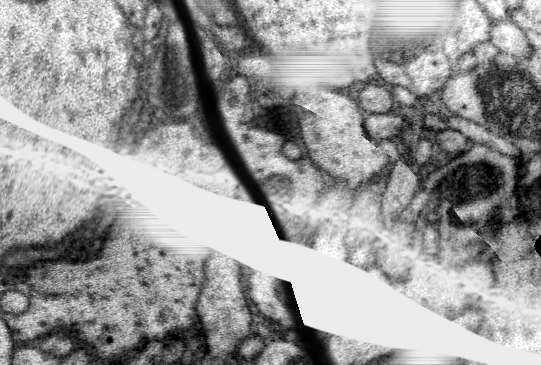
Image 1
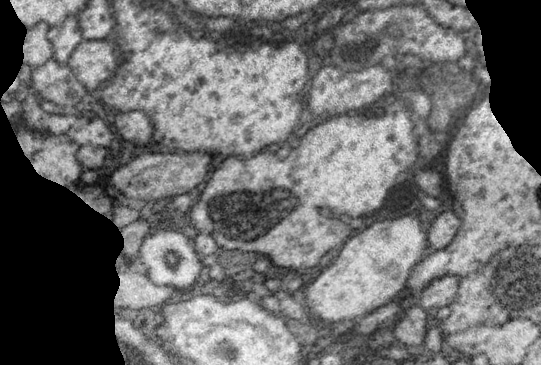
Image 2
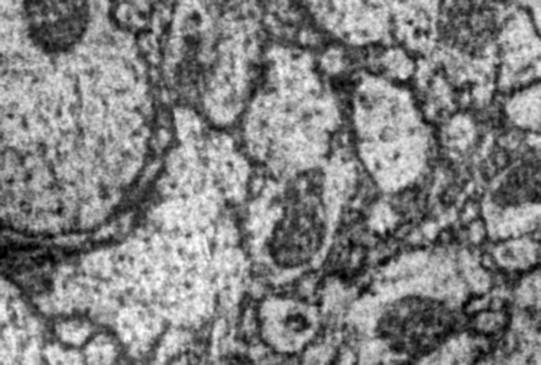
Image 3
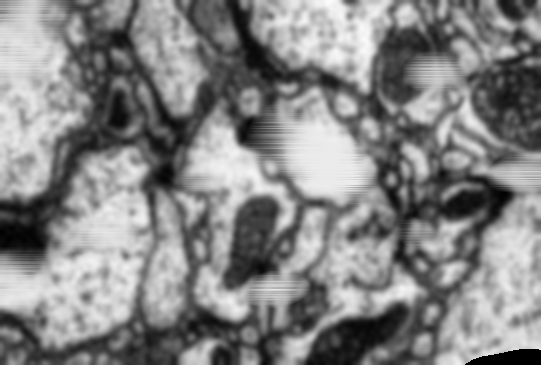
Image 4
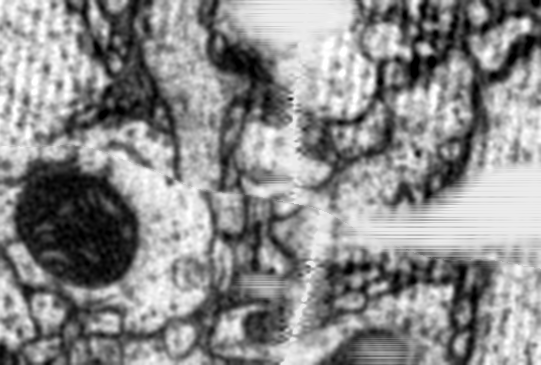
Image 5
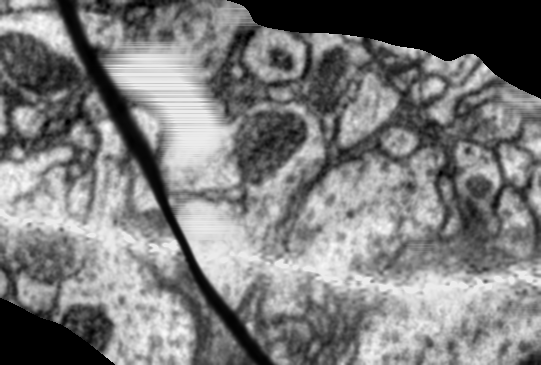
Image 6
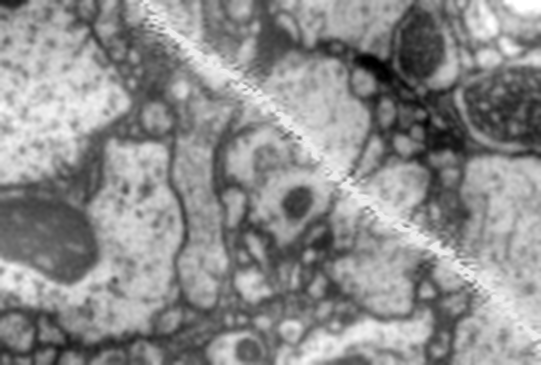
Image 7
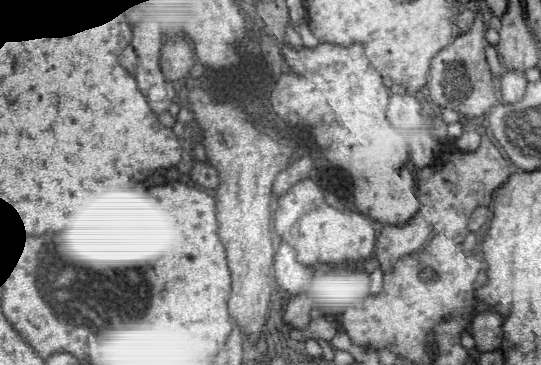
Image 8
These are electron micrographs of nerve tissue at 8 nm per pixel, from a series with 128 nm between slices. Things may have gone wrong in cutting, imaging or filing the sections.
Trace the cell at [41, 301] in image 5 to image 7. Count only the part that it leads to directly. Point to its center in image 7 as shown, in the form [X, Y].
[15, 330]

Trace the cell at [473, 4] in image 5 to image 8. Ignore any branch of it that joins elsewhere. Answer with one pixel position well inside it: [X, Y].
[514, 85]

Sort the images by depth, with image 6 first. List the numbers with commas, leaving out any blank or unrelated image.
6, 2, 3, 1, 4, 7, 8, 5

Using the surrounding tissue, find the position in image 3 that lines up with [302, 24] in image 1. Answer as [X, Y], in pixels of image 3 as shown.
[371, 12]

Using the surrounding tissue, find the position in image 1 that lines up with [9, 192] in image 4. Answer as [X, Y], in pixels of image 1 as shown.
[53, 212]

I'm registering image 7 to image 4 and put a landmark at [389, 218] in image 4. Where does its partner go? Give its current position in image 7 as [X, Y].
[407, 196]

